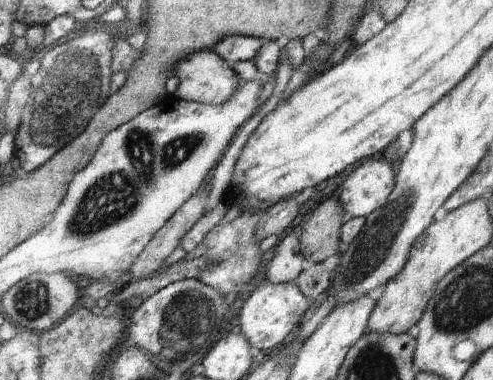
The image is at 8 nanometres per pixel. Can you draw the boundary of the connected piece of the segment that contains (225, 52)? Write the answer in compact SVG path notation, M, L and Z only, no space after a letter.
M229 35L217 41L217 45L212 46L211 49L232 64L235 61L248 61L248 59L256 58L265 41L264 38L254 36Z

